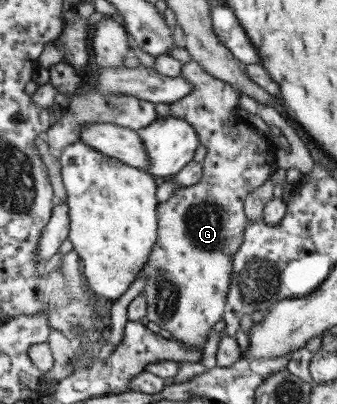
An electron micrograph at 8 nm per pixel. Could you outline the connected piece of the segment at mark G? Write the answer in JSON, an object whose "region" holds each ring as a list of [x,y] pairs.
{"region":[[[194,59],[184,64],[180,76],[194,84],[194,91],[180,101],[170,104],[170,115],[185,119],[196,128],[201,144],[208,148],[208,156],[203,161],[203,178],[197,184],[175,190],[168,200],[158,206],[160,233],[156,249],[152,251],[149,263],[141,268],[141,274],[137,277],[147,280],[141,295],[147,300],[147,319],[150,325],[166,329],[176,340],[203,350],[208,335],[214,333],[212,327],[224,318],[232,283],[233,257],[245,243],[245,230],[249,219],[244,213],[244,201],[252,193],[253,187],[266,183],[272,153],[268,149],[266,137],[236,114],[240,92],[236,91],[231,83],[209,74]]]}

